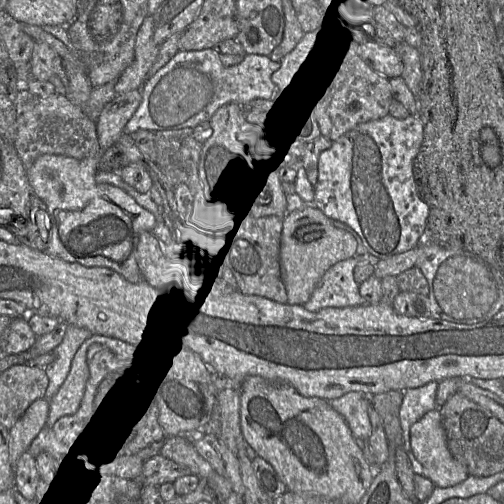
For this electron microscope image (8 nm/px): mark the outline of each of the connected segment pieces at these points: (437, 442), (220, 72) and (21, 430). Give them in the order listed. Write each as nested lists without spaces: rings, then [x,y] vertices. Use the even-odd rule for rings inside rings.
[[[438,409],[427,412],[421,419],[411,426],[410,429],[411,451],[422,465],[424,475],[435,486],[446,488],[463,482],[468,476],[468,471],[451,454],[446,439],[446,433]]]
[[[214,48],[179,51],[146,80],[141,89],[141,103],[125,125],[124,133],[130,135],[138,130],[157,132],[194,129],[203,122],[209,122],[216,111],[228,103],[243,106],[258,98],[274,101],[279,91],[271,77],[280,66],[280,62],[258,54],[246,54],[239,64],[226,66]]]
[[[45,398],[37,399],[9,430],[9,460],[14,468],[14,477],[17,461],[46,426],[49,410],[50,401]]]

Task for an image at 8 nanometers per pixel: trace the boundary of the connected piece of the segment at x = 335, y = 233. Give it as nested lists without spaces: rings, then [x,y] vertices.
[[[313,204],[287,213],[283,218],[279,265],[287,292],[287,304],[304,305],[323,274],[336,263],[356,255],[357,243],[347,231],[336,228]]]

